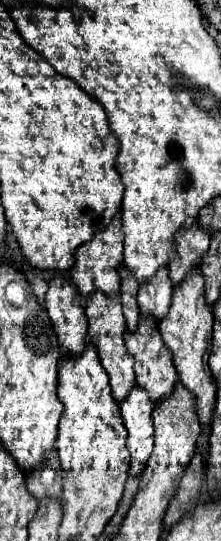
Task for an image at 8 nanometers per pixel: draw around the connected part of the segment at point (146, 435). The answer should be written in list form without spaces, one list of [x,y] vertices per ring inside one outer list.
[[[134,386],[120,402],[120,412],[124,426],[128,430],[128,450],[130,450],[130,474],[138,476],[146,462],[148,456],[152,454],[154,448],[154,428],[152,428],[152,408],[154,404],[148,398],[148,392],[140,386]]]

